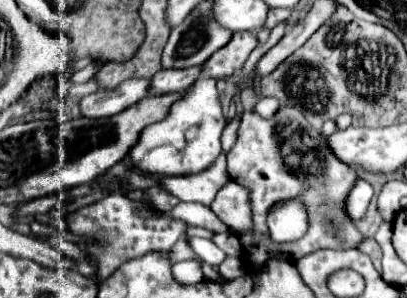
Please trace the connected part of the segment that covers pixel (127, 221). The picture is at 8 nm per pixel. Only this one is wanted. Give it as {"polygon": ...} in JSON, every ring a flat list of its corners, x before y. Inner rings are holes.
{"polygon":[[109,195,67,217,67,225,69,225,71,233,89,235,99,241,99,245,81,245,95,257,97,267,99,267,99,277,109,277,121,263,135,259,135,257,143,257,145,253,169,251,173,247,173,243,187,229,181,221,173,221,167,217,141,219,137,215,137,209,147,209,147,207,143,203,135,203,135,201,127,199,125,195]]}

